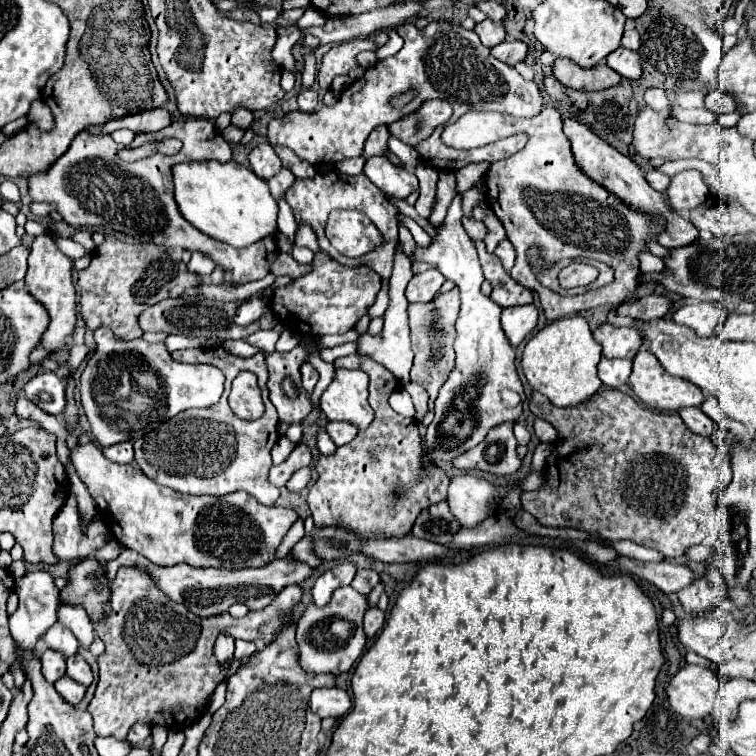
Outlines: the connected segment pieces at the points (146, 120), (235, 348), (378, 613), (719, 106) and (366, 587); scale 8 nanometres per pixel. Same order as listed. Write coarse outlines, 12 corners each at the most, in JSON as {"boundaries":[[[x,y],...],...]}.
{"boundaries":[[[166,108],[140,112],[90,132],[114,132],[128,128],[136,134],[158,132],[170,126]],[[228,340],[228,352],[244,358],[262,352],[244,340]],[[368,608],[364,614],[364,632],[374,638],[384,624],[380,608]],[[718,90],[708,92],[706,108],[716,114],[736,110],[736,100]],[[360,568],[352,580],[352,588],[360,594],[374,590],[378,572]]]}

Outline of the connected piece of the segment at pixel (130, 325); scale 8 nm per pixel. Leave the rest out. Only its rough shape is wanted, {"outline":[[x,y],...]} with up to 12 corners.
{"outline":[[112,232],[78,272],[80,316],[118,340],[202,284],[160,246]]}

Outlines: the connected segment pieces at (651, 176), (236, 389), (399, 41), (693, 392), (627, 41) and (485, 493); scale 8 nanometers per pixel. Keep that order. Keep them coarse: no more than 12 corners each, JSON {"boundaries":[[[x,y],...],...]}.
{"boundaries":[[[646,172],[648,184],[666,192],[670,176],[662,172]],[[236,376],[228,400],[244,420],[264,414],[256,376]],[[386,30],[389,41],[374,51],[379,60],[395,55],[404,40],[395,30]],[[644,348],[630,386],[644,404],[664,412],[706,400],[692,382],[666,374]],[[632,20],[626,22],[622,46],[640,48],[640,38]],[[454,474],[446,502],[464,528],[488,518],[494,494],[506,496],[474,474]]]}

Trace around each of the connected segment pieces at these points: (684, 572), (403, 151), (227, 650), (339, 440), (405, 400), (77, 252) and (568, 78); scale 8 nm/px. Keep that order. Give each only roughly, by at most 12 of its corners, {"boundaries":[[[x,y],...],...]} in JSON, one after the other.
{"boundaries":[[[618,558],[622,572],[678,592],[698,576],[672,562]],[[390,136],[388,148],[414,170],[420,162],[418,152]],[[220,634],[214,654],[220,664],[234,656],[234,638]],[[328,422],[336,446],[350,442],[358,428],[350,422]],[[398,390],[390,396],[390,406],[402,416],[414,418],[410,394]],[[56,237],[56,245],[72,260],[88,254],[72,238]],[[568,58],[554,76],[574,90],[606,90],[622,76],[606,64],[582,68]]]}

